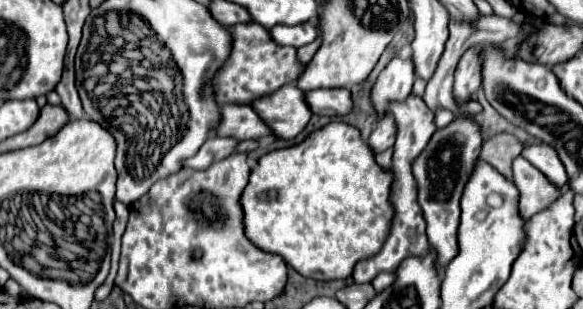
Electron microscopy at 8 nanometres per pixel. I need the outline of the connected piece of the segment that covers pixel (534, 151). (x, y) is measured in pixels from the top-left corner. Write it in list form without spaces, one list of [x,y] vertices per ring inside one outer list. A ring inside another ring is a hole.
[[[550,144],[526,146],[522,156],[526,156],[554,186],[562,188],[566,184],[566,176],[558,176],[558,172],[564,172],[564,166],[558,160],[558,152]]]

